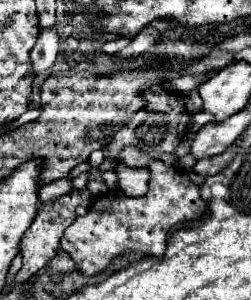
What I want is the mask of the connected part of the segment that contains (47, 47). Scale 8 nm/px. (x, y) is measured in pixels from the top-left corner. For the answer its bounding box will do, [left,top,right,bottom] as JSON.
[31,26,59,72]

